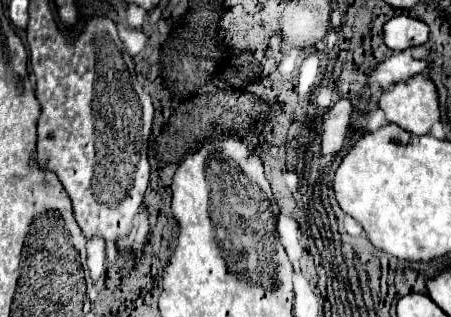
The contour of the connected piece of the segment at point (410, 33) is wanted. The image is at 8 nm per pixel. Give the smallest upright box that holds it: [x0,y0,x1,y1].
[385,16,429,50]

